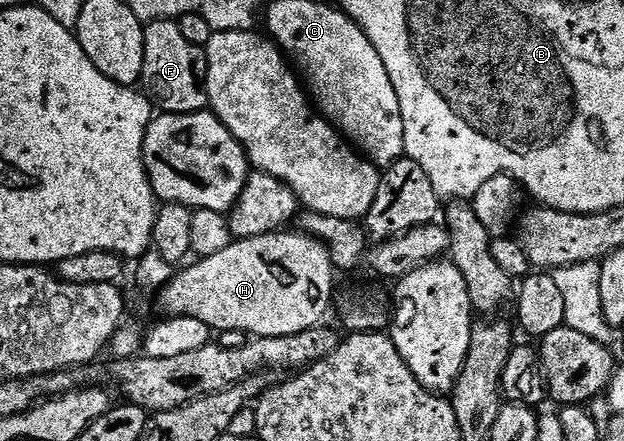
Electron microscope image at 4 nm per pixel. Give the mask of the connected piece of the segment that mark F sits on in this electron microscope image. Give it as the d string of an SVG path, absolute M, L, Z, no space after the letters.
M161 18L145 23L144 72L141 89L159 111L168 114L195 114L210 105L206 77L208 60L203 47L191 44L181 34L177 21Z

